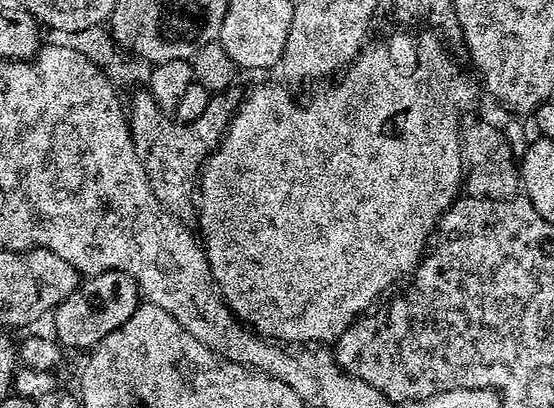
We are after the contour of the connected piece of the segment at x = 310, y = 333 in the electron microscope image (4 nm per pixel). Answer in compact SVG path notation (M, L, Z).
M426 35L418 37L419 72L412 76L398 76L397 73L390 72L395 70L389 67L386 51L382 47L368 47L360 51L350 67L334 81L336 84L332 88L313 93L304 104L294 104L287 97L288 89L283 86L248 91L219 147L203 165L201 179L197 184L197 212L199 208L199 232L203 235L201 248L205 253L209 273L223 303L258 335L275 342L286 342L291 346L327 346L338 340L339 335L364 315L370 309L367 307L386 288L393 287L402 276L410 277L413 270L419 267L419 261L423 259L428 247L429 237L438 229L440 218L451 204L460 199L461 189L465 184L465 161L459 115L471 103L471 107L476 103L477 93L475 94L474 82L451 61L451 52L445 47L444 41L438 35Z

